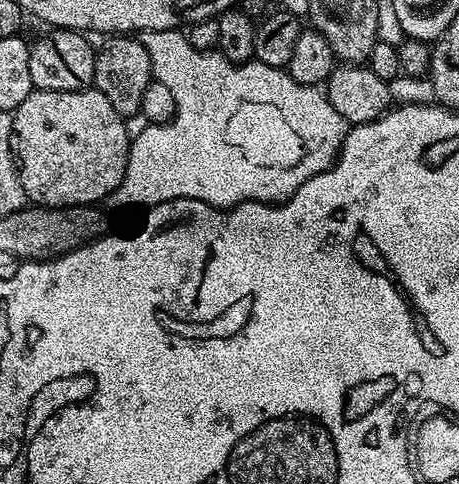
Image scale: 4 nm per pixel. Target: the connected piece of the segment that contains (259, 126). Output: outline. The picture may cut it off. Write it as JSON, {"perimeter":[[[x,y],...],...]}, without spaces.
{"perimeter":[[[175,28],[143,32],[140,33],[139,39],[151,58],[153,79],[163,82],[163,86],[167,86],[167,90],[171,90],[171,95],[175,98],[175,114],[173,119],[165,124],[146,123],[144,125],[145,129],[138,136],[136,133],[132,137],[129,146],[129,157],[127,158],[127,170],[123,174],[123,182],[119,182],[119,186],[113,191],[111,197],[111,203],[115,207],[148,210],[156,206],[156,204],[171,202],[179,198],[191,198],[199,202],[207,202],[212,208],[223,208],[226,210],[248,200],[257,200],[260,204],[276,206],[282,200],[287,200],[290,196],[293,196],[295,190],[299,190],[299,186],[303,186],[303,182],[307,182],[315,174],[326,172],[336,161],[337,154],[341,150],[341,144],[345,141],[345,135],[349,132],[351,126],[343,118],[343,114],[338,114],[335,106],[331,106],[331,102],[326,98],[324,91],[320,87],[295,82],[295,78],[291,78],[286,69],[267,66],[256,58],[247,60],[243,64],[234,64],[220,50],[210,50],[207,52],[199,50],[195,46],[191,46],[189,37],[184,31]]]}

